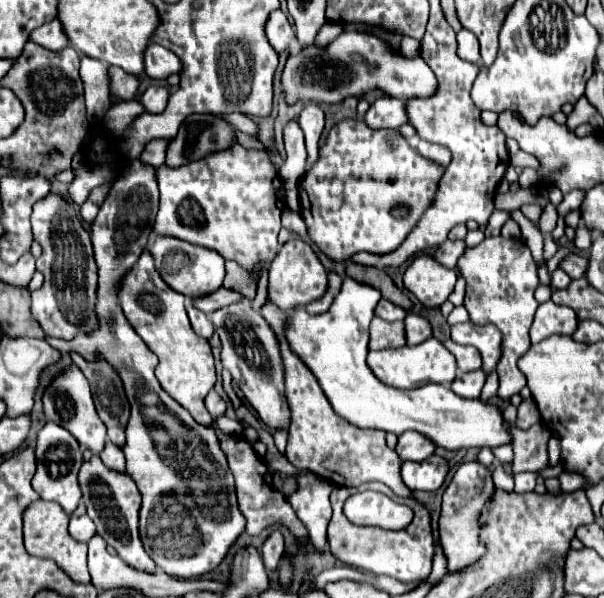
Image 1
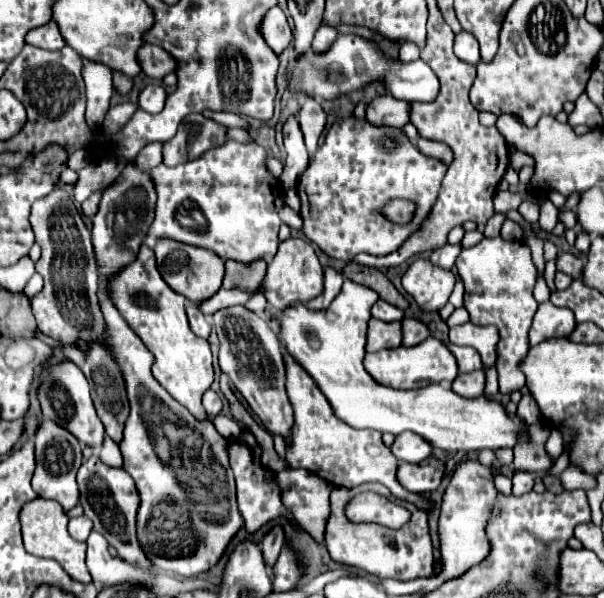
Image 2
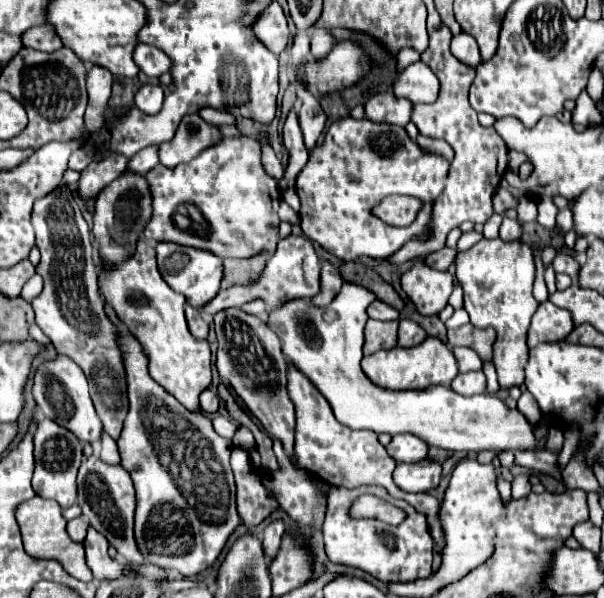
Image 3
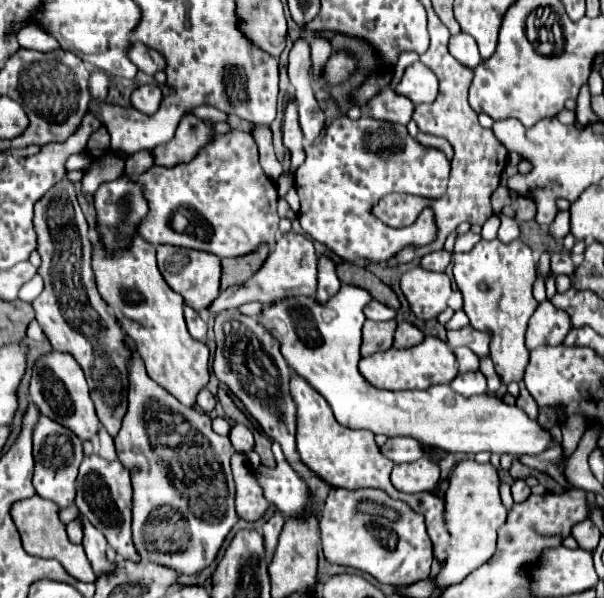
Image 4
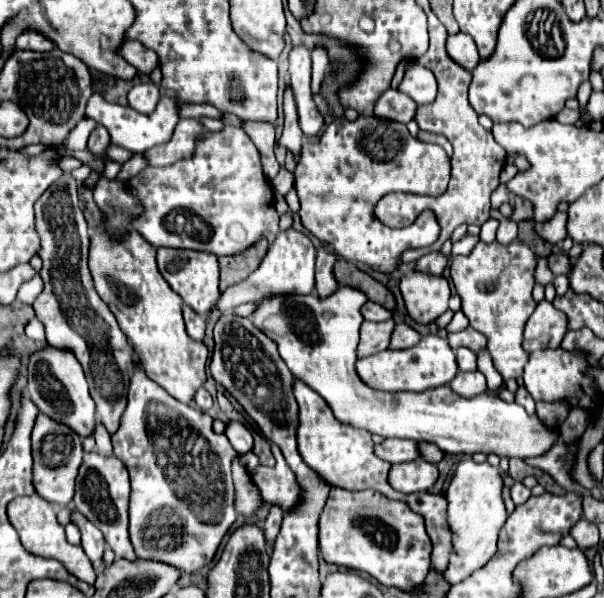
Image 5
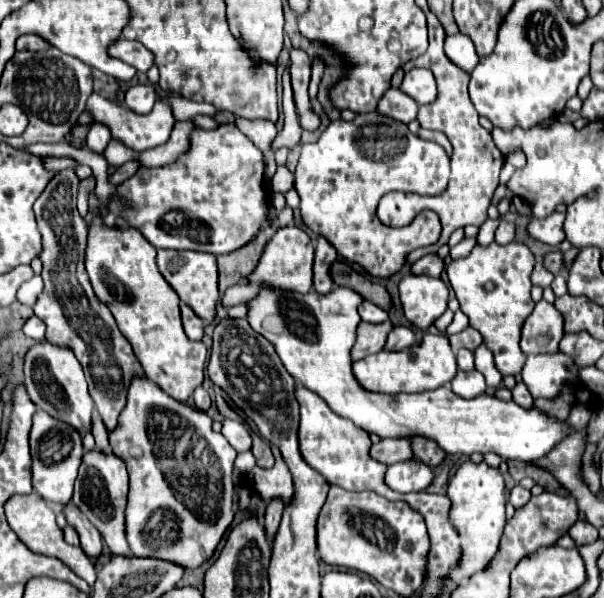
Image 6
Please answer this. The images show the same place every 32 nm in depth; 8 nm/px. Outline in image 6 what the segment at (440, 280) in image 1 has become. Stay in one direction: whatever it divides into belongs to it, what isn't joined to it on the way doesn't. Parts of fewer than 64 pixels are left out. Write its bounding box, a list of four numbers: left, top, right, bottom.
[398,276,448,330]

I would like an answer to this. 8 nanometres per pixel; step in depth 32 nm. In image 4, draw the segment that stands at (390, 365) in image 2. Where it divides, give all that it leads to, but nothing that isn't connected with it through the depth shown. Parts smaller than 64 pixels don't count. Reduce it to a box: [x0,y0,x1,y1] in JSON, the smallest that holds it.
[358,336,458,390]

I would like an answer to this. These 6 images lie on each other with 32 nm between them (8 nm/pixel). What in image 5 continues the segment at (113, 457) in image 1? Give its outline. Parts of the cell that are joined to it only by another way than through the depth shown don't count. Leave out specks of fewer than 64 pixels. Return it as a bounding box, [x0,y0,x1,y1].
[94,422,112,454]

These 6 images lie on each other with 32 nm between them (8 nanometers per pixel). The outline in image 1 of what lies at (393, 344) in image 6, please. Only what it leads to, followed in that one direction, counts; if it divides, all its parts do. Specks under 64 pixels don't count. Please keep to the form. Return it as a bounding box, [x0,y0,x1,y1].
[404,314,432,346]

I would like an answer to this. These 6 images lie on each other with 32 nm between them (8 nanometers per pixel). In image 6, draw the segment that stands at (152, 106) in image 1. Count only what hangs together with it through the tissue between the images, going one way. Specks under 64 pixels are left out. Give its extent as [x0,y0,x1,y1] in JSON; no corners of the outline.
[124,84,158,114]

